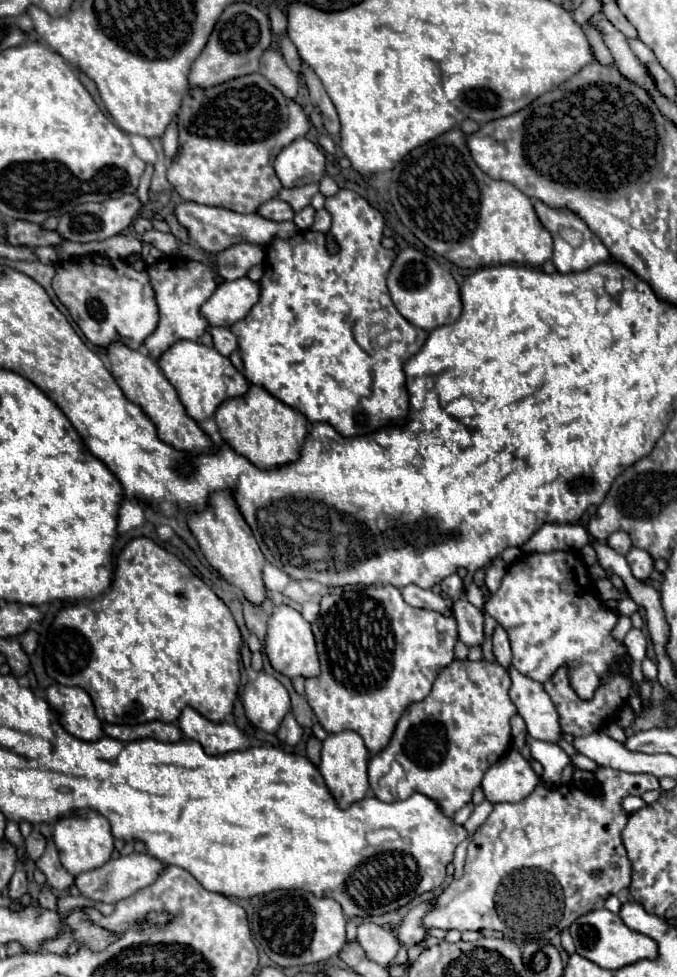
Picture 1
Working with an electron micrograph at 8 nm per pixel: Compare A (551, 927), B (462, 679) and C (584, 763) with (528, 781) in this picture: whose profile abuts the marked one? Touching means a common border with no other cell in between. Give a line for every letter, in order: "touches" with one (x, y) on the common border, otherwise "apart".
A: touches (521, 798)
B: touches (493, 764)
C: apart

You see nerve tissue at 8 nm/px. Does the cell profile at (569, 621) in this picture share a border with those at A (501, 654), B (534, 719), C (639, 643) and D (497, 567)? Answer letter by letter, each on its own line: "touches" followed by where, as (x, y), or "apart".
A: touches (509, 642)
B: touches (525, 675)
C: touches (625, 647)
D: touches (502, 579)

